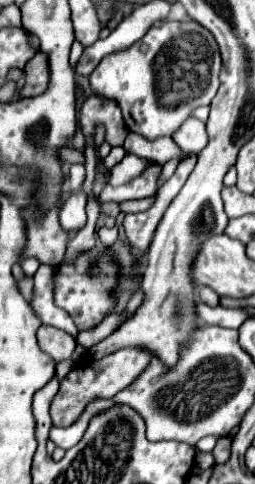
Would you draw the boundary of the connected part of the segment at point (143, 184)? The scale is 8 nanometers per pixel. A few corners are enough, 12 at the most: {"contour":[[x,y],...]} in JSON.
{"contour":[[161,164],[145,168],[137,180],[105,186],[99,202],[143,200],[157,194]]}

